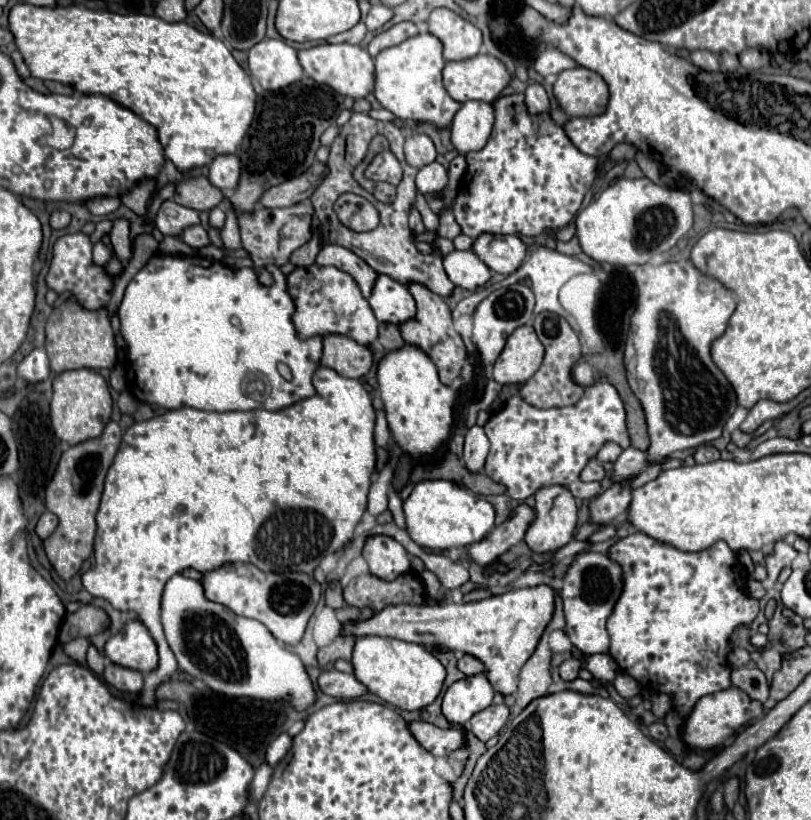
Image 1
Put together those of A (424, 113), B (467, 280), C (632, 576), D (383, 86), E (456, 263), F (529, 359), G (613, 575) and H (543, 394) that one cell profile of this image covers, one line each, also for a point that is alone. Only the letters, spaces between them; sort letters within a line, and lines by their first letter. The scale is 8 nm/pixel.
A D
B E
C
F
G
H

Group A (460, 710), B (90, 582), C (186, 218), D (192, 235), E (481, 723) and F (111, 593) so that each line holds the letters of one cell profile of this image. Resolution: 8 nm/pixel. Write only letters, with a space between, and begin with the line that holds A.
A
B F
C
D
E

